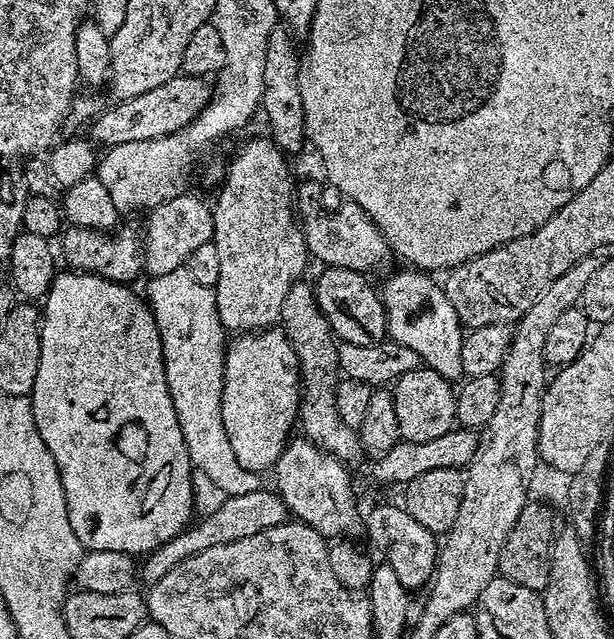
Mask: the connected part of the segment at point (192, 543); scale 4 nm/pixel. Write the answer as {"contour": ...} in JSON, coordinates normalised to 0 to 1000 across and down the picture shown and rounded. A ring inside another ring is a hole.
{"contour":[[[422,761],[415,770],[391,773],[389,776],[368,776],[363,789],[350,801],[342,801],[329,815],[311,818],[301,833],[295,833],[287,842],[262,851],[251,864],[243,865],[228,883],[228,908],[233,915],[243,917],[261,911],[280,886],[300,879],[300,873],[313,873],[345,854],[358,854],[371,848],[391,848],[391,842],[410,842],[414,836],[423,836],[433,829],[443,829],[446,823],[467,818],[469,803],[466,787],[451,768]]]}

